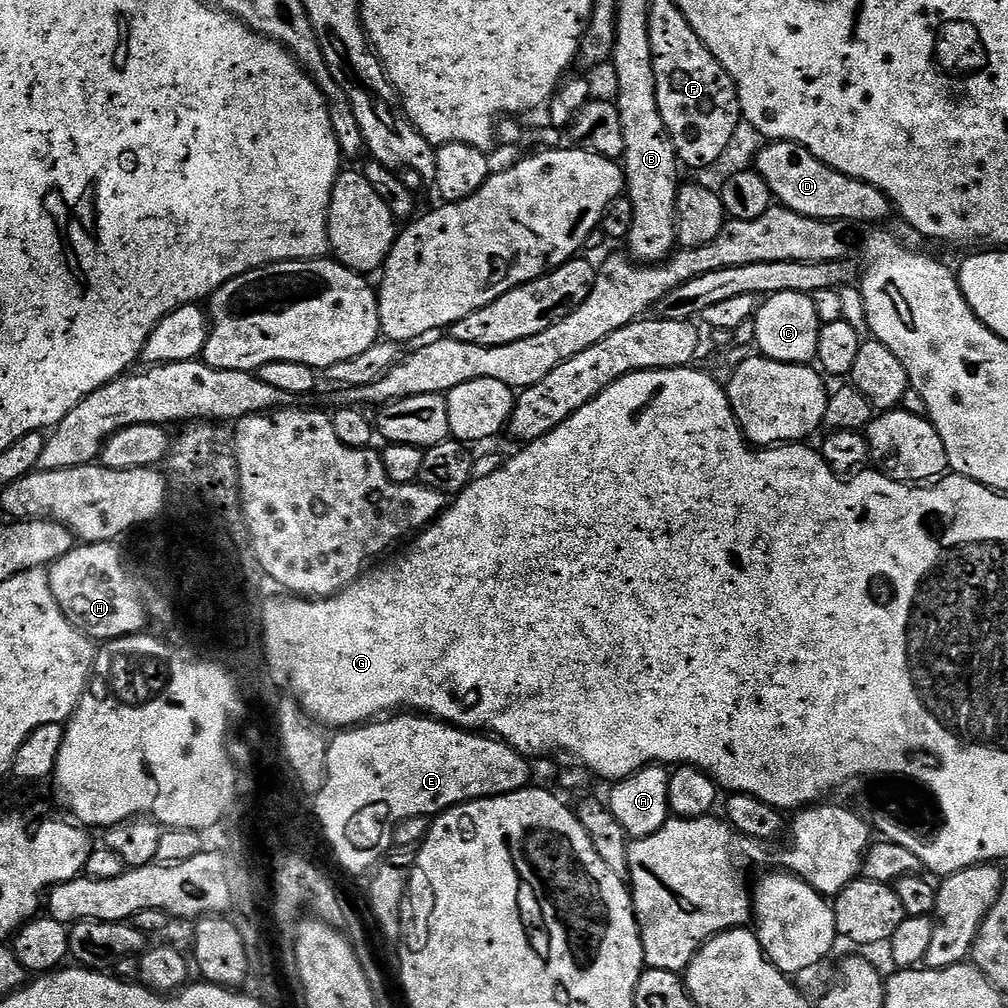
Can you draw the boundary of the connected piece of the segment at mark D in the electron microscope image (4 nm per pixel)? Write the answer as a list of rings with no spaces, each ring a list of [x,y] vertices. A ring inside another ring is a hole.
[[[778,140],[765,145],[756,156],[754,171],[766,182],[766,186],[770,186],[773,197],[783,207],[806,218],[847,220],[856,226],[876,224],[893,215],[893,206],[882,190],[826,166],[801,144]]]

